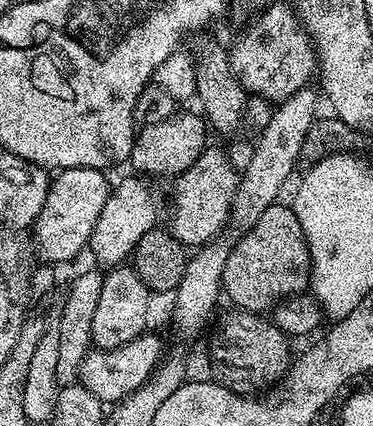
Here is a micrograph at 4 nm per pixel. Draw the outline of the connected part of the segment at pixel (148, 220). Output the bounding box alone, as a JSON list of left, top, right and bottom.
[89,176,159,267]

